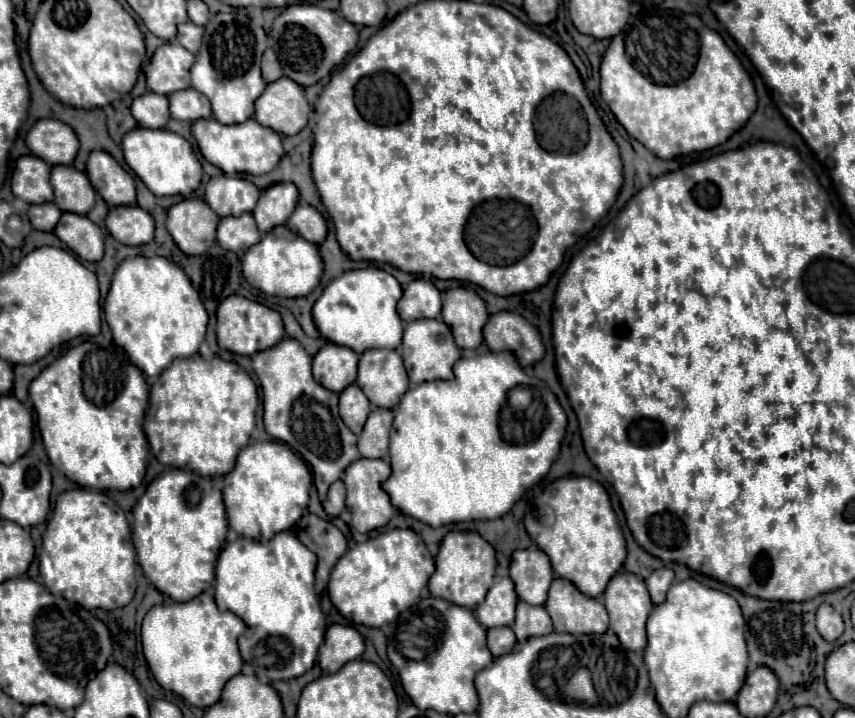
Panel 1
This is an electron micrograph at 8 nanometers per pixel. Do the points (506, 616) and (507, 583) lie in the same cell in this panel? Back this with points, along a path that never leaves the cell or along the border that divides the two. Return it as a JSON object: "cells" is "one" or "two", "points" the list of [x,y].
{"cells":"one","points":[[508,600]]}

